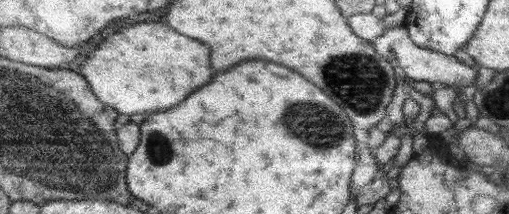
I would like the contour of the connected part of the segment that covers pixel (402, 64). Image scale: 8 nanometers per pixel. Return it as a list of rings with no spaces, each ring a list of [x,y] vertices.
[[[387,27],[384,31],[384,38],[388,42],[390,53],[396,58],[398,70],[401,77],[408,77],[412,80],[422,80],[424,82],[439,82],[453,88],[463,88],[473,84],[476,78],[476,68],[470,68],[458,62],[453,55],[446,56],[440,52],[434,52],[424,48],[418,48],[407,35],[407,30],[403,27]]]

